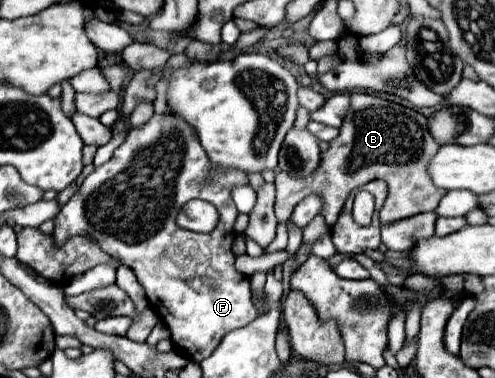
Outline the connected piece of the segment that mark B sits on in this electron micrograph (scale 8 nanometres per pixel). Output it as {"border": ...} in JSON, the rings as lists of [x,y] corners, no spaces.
{"border":[[[367,93],[351,95],[351,105],[339,129],[339,135],[329,143],[329,149],[321,153],[319,167],[305,179],[291,179],[283,171],[277,173],[275,215],[278,223],[287,221],[295,205],[305,197],[319,195],[323,199],[321,215],[325,223],[333,227],[349,193],[373,179],[383,179],[389,185],[387,201],[381,207],[383,223],[391,223],[395,219],[419,215],[425,211],[435,211],[439,199],[447,193],[445,189],[435,187],[431,177],[427,177],[427,161],[431,161],[437,149],[439,145],[431,137],[423,113]]]}

